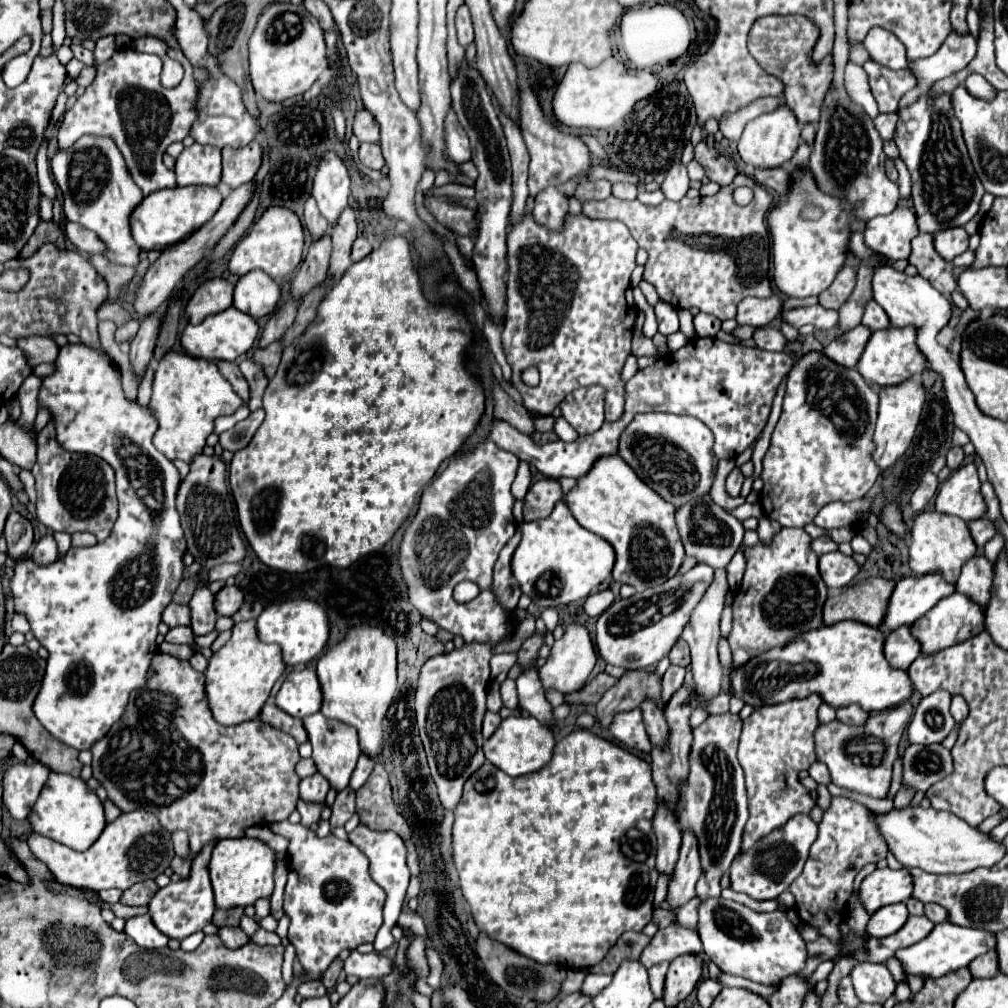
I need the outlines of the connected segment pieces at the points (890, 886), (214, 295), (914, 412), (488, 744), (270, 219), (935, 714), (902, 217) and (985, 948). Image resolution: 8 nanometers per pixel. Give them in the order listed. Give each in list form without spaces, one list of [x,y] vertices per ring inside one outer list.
[[[907,868],[875,870],[861,882],[861,888],[859,888],[861,904],[869,914],[875,914],[879,908],[887,904],[909,900],[911,892],[913,892],[913,878]]]
[[[209,278],[197,286],[185,306],[191,324],[201,324],[209,314],[229,308],[233,302],[233,284],[225,278]]]
[[[917,378],[905,380],[901,384],[895,386],[883,386],[879,390],[879,418],[877,418],[877,428],[875,428],[875,452],[873,458],[877,462],[877,466],[881,468],[889,468],[891,464],[895,464],[907,450],[907,446],[911,444],[911,438],[915,434],[915,428],[919,424],[919,414],[921,408],[925,404],[925,386],[923,382]]]
[[[509,716],[501,722],[501,726],[495,730],[495,734],[489,740],[485,740],[483,752],[485,752],[487,762],[501,768],[505,774],[517,778],[517,776],[531,774],[531,772],[537,772],[539,768],[543,768],[551,758],[553,746],[555,746],[553,732],[547,726],[543,726],[539,720],[535,720],[533,716],[529,716],[529,718]]]
[[[271,206],[251,226],[251,230],[245,234],[245,238],[241,238],[241,242],[233,248],[233,254],[229,260],[229,270],[231,270],[231,274],[243,276],[243,274],[259,268],[259,270],[267,272],[271,278],[281,280],[299,266],[299,262],[303,258],[303,242],[305,242],[303,226],[299,222],[299,216],[289,208]]]
[[[935,690],[921,698],[907,728],[911,744],[929,746],[945,740],[945,736],[955,726],[955,720],[949,712],[949,702],[951,694],[945,690]]]
[[[897,206],[891,214],[875,216],[865,224],[865,246],[877,254],[887,256],[891,262],[907,258],[911,240],[919,234],[915,212],[907,206]]]
[[[941,922],[937,924],[931,934],[903,950],[895,952],[895,958],[901,962],[903,970],[909,976],[921,976],[921,978],[941,978],[953,970],[959,970],[963,966],[969,966],[977,956],[989,952],[989,948],[995,946],[995,934],[981,932],[977,928],[965,928],[957,926],[953,922]]]

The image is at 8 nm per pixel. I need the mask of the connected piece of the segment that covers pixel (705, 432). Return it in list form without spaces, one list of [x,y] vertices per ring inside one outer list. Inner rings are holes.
[[[669,412],[639,414],[621,434],[619,456],[649,488],[653,488],[665,502],[673,504],[675,508],[685,506],[693,498],[705,496],[715,480],[713,434],[697,418]]]

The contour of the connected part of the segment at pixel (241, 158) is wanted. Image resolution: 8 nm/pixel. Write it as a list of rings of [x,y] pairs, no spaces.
[[[257,140],[243,148],[223,148],[223,182],[239,188],[253,180],[261,166],[261,144]]]

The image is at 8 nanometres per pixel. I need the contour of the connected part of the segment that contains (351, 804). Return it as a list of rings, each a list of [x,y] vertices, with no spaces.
[[[343,788],[337,798],[335,798],[335,804],[331,806],[333,814],[331,814],[331,828],[337,828],[337,826],[343,826],[355,812],[355,792],[351,792],[351,788]]]

